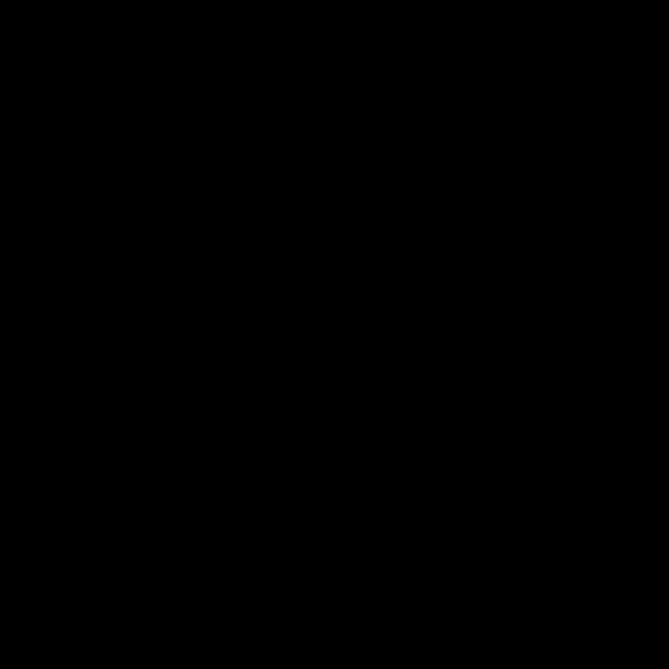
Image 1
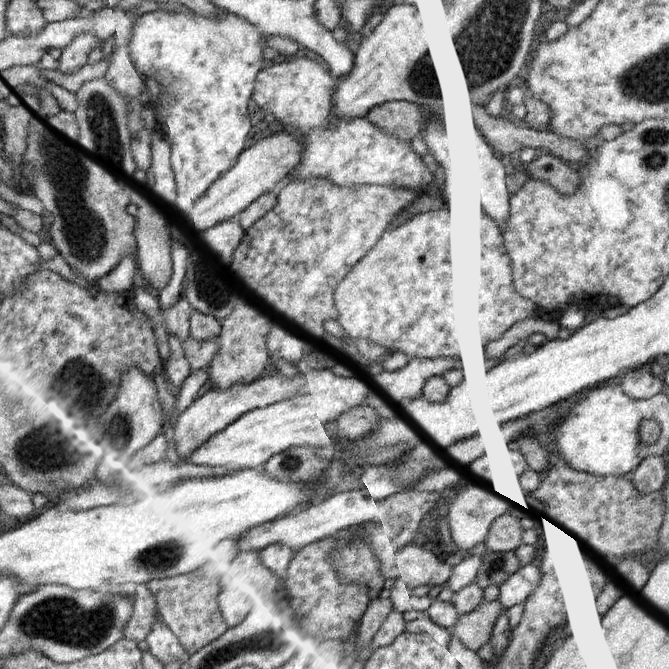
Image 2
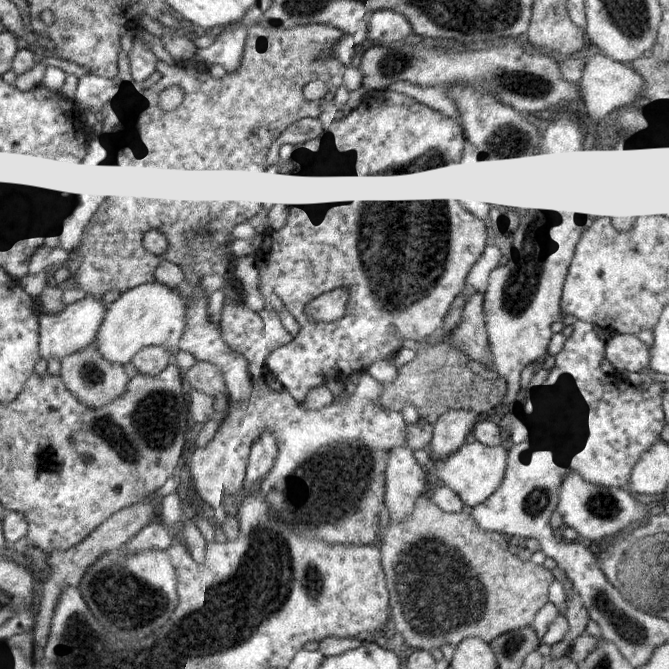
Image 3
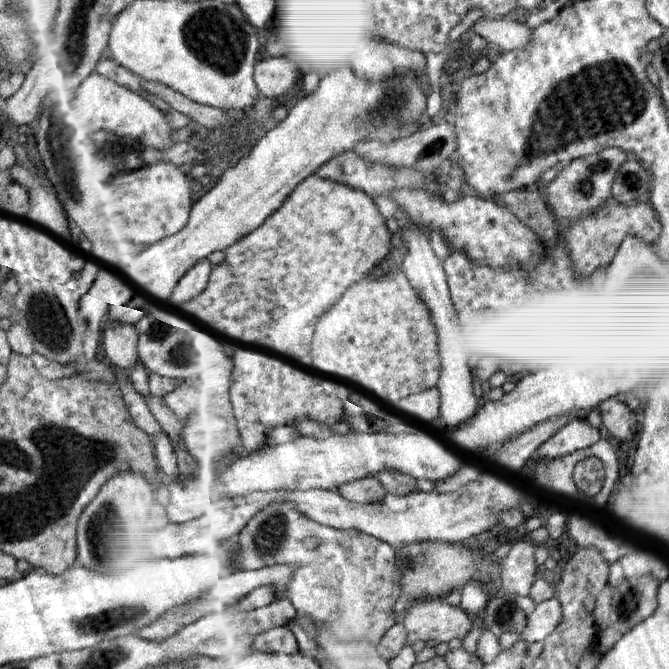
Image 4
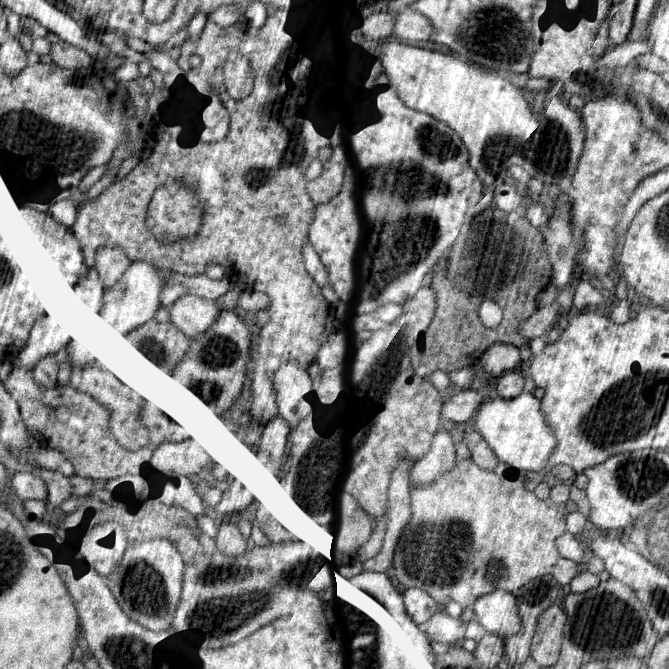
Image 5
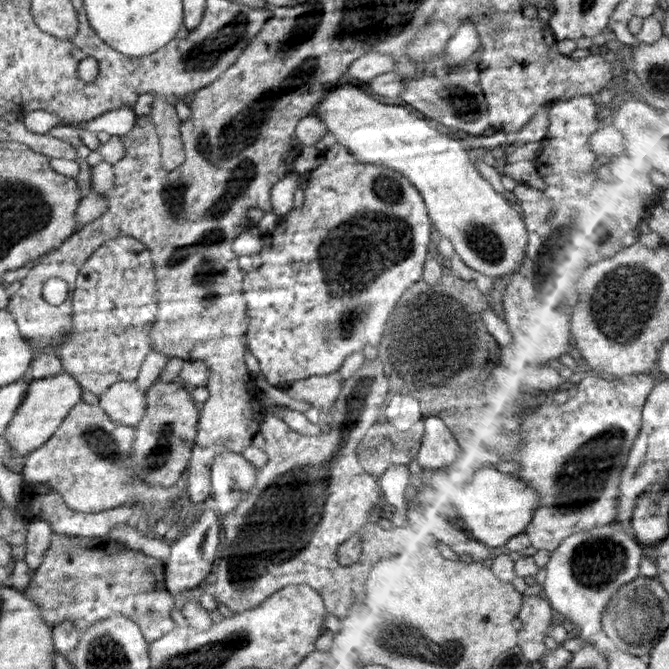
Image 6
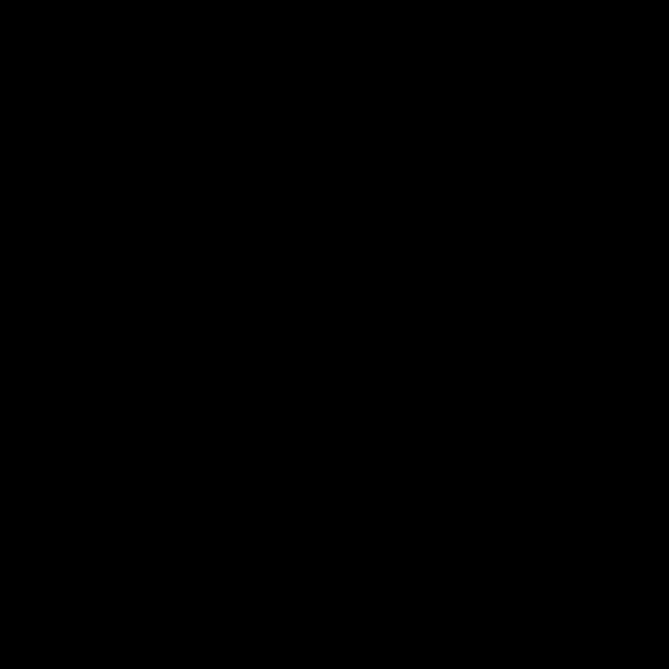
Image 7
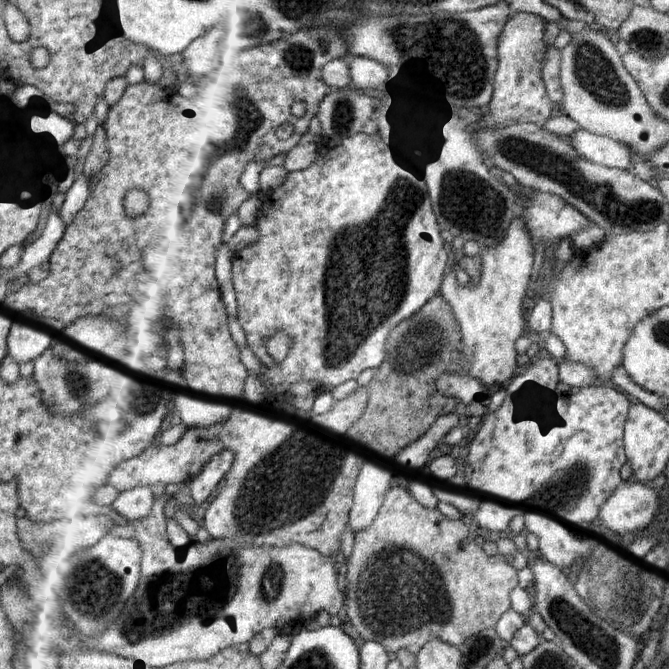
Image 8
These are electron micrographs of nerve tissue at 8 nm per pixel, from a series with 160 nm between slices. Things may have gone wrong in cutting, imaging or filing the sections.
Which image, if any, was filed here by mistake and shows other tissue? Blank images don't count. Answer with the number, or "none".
none

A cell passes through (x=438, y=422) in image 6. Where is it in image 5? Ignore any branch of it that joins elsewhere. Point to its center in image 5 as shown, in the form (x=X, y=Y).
(x=498, y=359)

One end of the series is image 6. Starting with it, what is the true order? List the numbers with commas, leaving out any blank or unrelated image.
6, 5, 8, 3, 4, 2

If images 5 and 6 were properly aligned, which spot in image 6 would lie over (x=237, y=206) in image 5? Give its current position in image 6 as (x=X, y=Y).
(x=168, y=278)

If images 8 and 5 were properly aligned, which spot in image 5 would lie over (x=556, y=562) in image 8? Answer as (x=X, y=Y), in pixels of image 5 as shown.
(x=611, y=506)

